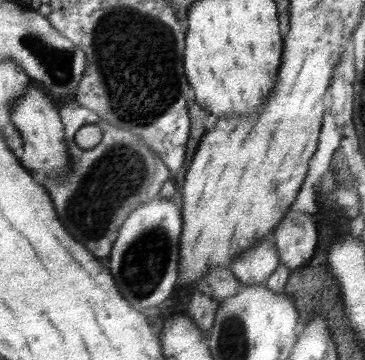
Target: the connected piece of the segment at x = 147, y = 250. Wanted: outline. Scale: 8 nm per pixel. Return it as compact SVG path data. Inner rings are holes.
M155 195L153 199L145 201L129 213L129 217L119 229L109 257L109 270L116 284L117 290L131 307L142 311L143 308L155 308L165 299L170 298L171 292L176 290L179 276L179 242L182 233L182 211L171 199Z

